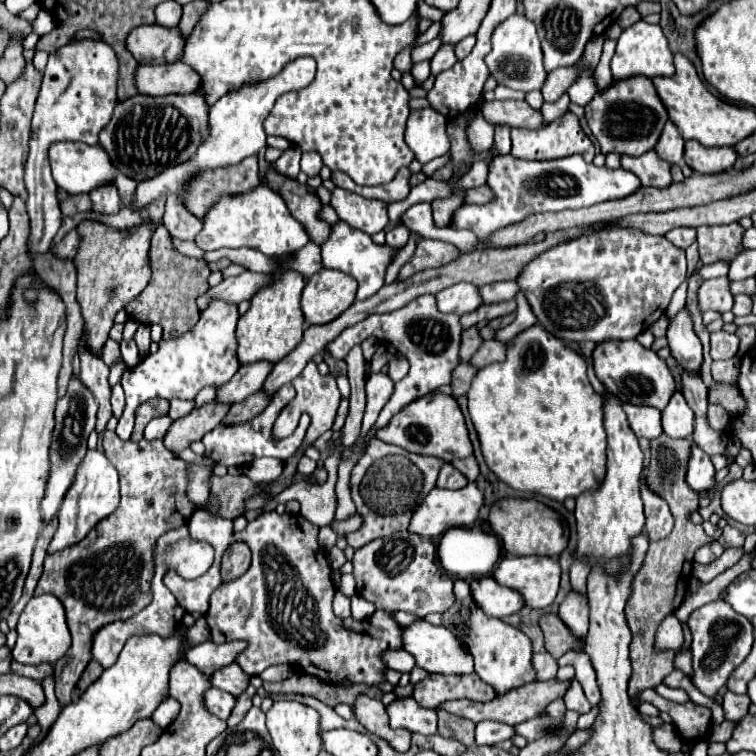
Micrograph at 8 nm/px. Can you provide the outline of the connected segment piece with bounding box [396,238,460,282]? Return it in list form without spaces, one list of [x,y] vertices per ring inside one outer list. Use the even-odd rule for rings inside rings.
[[[422,238],[416,246],[414,256],[402,266],[396,282],[404,282],[416,272],[428,270],[428,268],[440,268],[450,262],[454,262],[460,256],[460,250],[448,242],[438,242],[438,240],[426,240]]]

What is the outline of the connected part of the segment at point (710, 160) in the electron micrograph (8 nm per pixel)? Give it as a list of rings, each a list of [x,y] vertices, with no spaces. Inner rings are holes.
[[[688,140],[684,146],[684,162],[700,174],[720,174],[734,166],[738,154],[730,146],[708,148],[696,140]]]

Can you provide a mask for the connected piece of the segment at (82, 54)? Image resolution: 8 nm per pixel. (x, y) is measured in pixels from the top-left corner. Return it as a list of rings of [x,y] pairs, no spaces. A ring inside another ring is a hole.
[[[82,40],[58,48],[50,54],[48,66],[44,72],[42,88],[36,100],[36,110],[32,118],[32,136],[30,136],[30,156],[26,162],[26,190],[28,190],[28,216],[30,216],[30,236],[28,236],[28,256],[44,254],[52,246],[62,214],[56,200],[56,182],[50,174],[48,148],[54,142],[84,142],[98,144],[100,130],[112,118],[116,106],[116,78],[118,78],[118,60],[114,50],[104,40]]]

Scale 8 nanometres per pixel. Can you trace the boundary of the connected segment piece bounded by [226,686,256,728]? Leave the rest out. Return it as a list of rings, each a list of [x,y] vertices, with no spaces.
[[[250,686],[246,692],[242,692],[240,696],[238,696],[238,702],[236,702],[236,706],[234,706],[234,710],[232,710],[232,714],[230,714],[230,718],[228,718],[228,728],[232,728],[232,726],[238,726],[240,722],[242,722],[242,718],[244,718],[244,714],[252,708],[252,698],[254,698],[254,694],[256,694],[256,688],[254,686]]]

